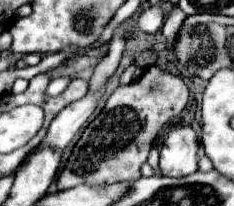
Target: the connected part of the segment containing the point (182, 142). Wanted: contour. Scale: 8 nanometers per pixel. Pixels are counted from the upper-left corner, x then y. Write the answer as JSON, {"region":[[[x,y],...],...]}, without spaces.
{"region":[[[177,123],[161,147],[161,173],[167,177],[185,177],[197,171],[199,137],[191,125]]]}

